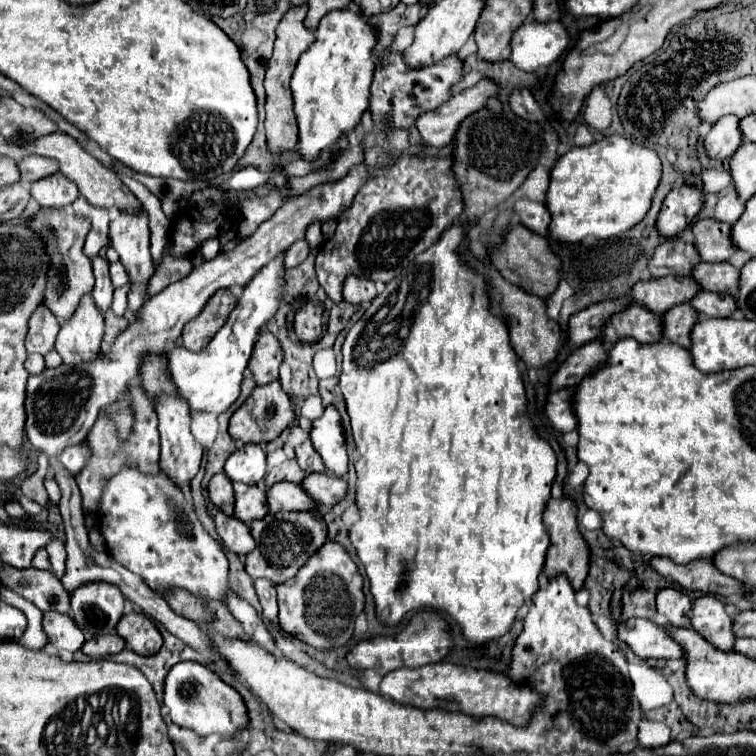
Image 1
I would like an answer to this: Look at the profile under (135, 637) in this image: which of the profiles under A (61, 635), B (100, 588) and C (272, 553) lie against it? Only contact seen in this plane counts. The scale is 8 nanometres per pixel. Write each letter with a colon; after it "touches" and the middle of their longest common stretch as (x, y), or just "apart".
A: apart
B: touches (117, 623)
C: apart

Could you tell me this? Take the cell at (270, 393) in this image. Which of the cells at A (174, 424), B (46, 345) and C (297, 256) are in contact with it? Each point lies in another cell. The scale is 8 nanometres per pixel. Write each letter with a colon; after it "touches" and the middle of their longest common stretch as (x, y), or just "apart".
A: apart
B: apart
C: apart

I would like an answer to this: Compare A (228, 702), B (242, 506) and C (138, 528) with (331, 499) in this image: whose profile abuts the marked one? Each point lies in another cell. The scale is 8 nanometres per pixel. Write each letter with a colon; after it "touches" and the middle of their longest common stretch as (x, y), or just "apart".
A: apart
B: apart
C: apart

